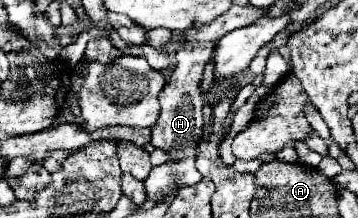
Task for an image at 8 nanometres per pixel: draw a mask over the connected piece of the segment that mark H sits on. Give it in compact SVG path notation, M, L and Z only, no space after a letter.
M182 45L176 51L176 69L160 93L160 117L158 123L152 127L152 145L170 153L170 159L184 159L186 155L194 155L194 143L202 137L202 95L200 95L200 81L202 69L212 55L212 45Z

